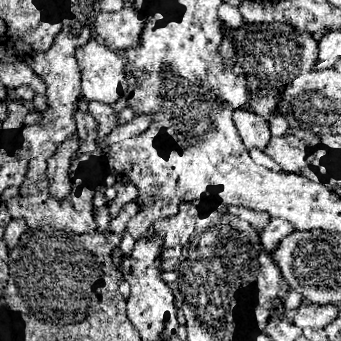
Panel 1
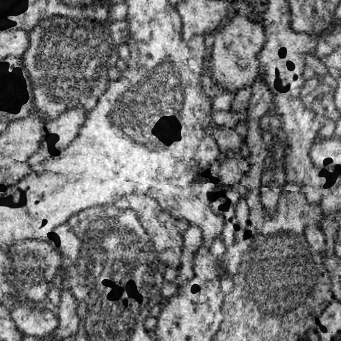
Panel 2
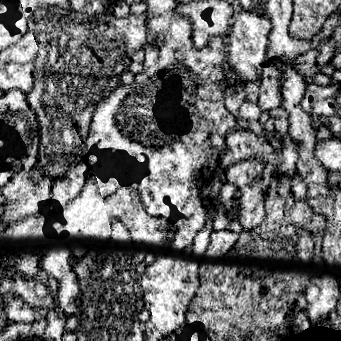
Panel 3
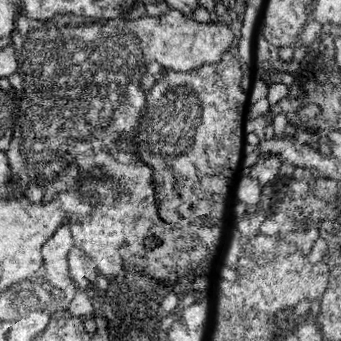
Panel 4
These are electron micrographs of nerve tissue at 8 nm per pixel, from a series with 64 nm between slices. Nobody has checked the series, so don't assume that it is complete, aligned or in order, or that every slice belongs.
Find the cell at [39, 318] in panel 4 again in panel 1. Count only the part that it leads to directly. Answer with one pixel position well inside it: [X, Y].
[318, 316]

